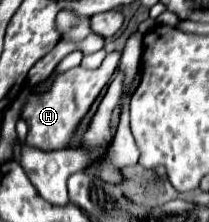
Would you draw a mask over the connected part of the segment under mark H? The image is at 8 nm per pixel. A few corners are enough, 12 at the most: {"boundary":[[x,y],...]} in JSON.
{"boundary":[[118,51],[82,67],[30,97],[26,143],[68,147],[76,125],[110,83]]}

